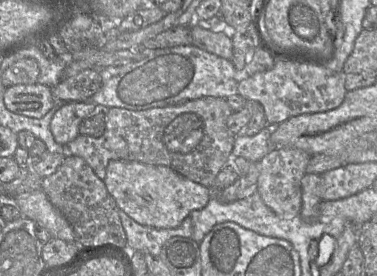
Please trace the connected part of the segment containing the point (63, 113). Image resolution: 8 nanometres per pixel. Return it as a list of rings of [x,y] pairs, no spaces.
[[[81,101],[66,102],[53,115],[50,131],[54,140],[64,145],[74,140],[79,133],[81,122],[95,111],[94,103]]]

